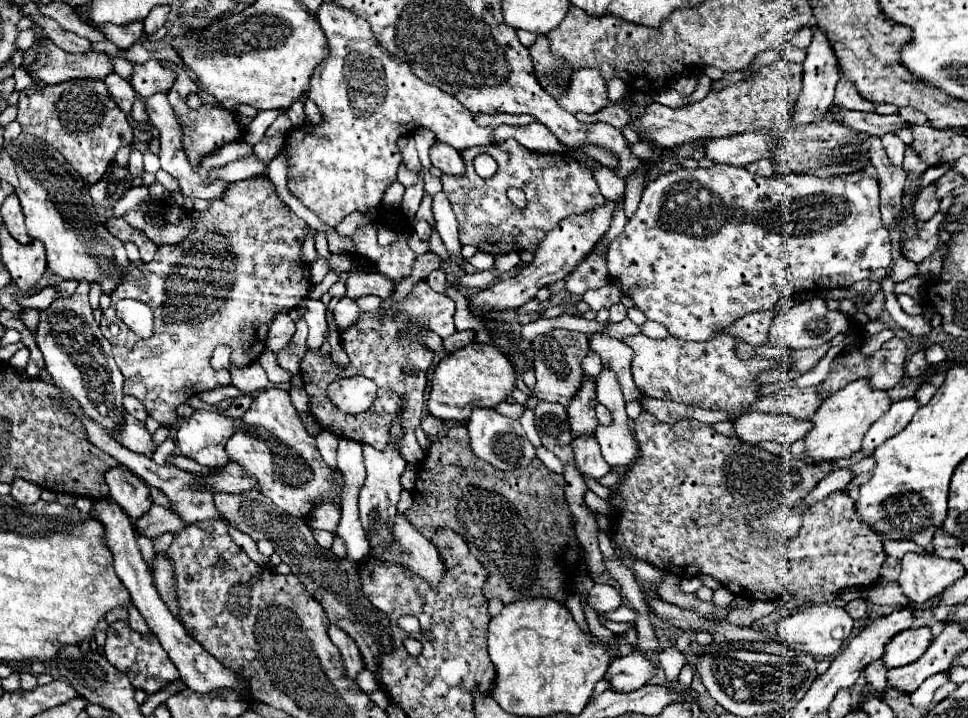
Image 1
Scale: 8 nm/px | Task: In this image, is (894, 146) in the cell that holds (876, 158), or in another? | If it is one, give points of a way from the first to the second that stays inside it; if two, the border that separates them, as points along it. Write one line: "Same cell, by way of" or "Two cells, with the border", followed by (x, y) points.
Two cells, with the border (880, 138), (884, 150), (887, 152), (890, 162), (892, 162), (892, 166)

